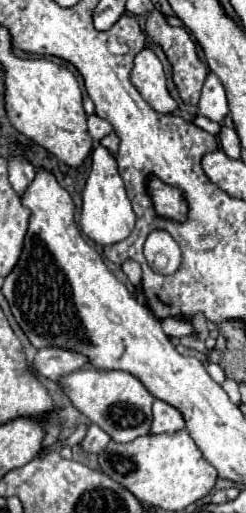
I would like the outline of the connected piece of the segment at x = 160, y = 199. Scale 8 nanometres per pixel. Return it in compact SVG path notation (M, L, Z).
M155 175L148 178L147 195L153 201L153 209L163 219L173 219L183 223L187 219L187 199L181 189L157 179Z

